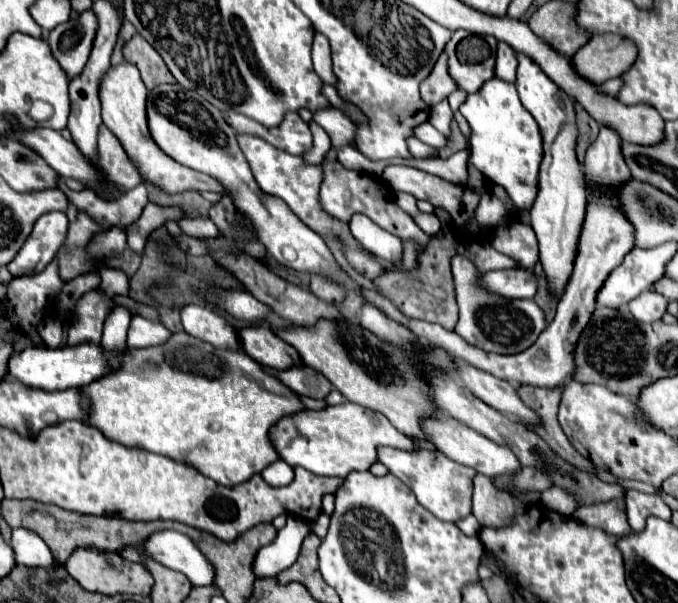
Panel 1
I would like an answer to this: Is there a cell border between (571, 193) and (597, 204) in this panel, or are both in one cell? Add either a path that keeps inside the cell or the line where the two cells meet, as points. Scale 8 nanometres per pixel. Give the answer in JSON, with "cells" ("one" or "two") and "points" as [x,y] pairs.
{"cells":"two","points":[[570,279],[574,269],[580,230],[586,215],[587,196],[582,164]]}

